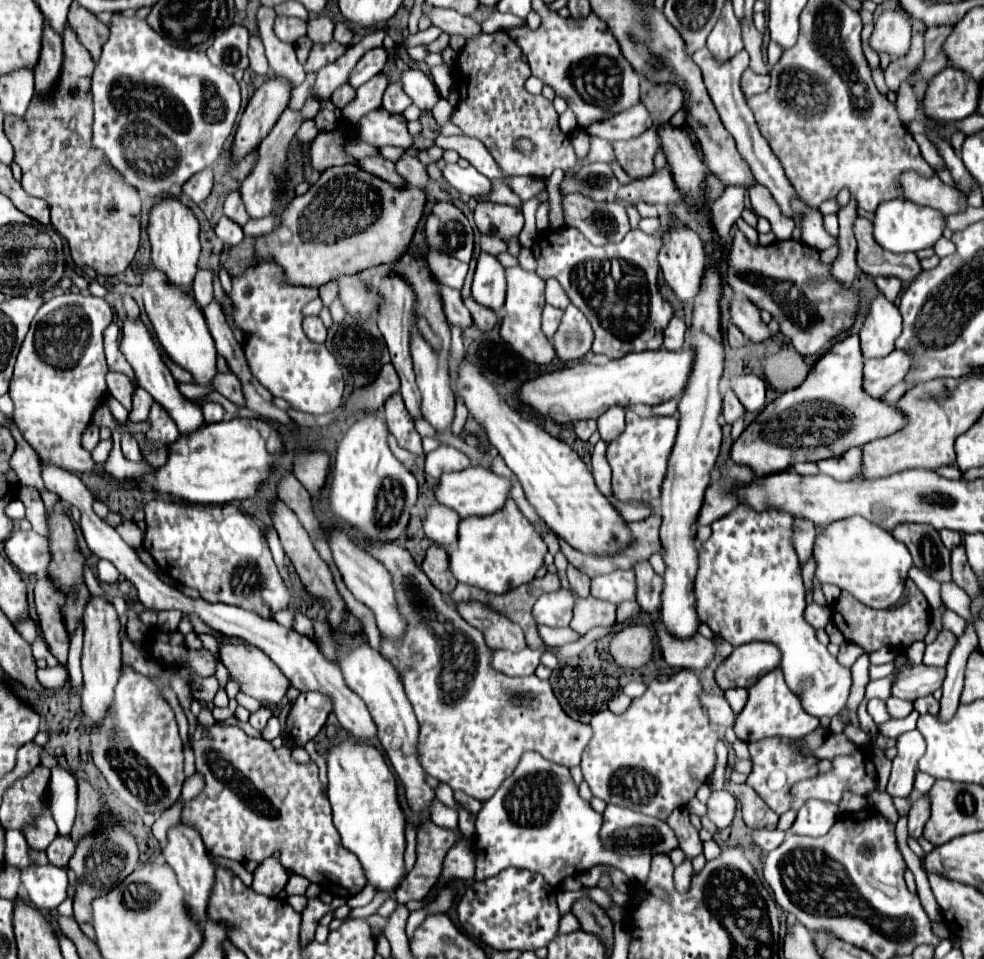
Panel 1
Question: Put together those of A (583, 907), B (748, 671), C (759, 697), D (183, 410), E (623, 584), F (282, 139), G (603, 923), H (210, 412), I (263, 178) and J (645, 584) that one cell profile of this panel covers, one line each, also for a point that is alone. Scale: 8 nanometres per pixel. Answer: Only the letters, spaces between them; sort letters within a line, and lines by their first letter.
A G
B
C
D
E
F I
H
J

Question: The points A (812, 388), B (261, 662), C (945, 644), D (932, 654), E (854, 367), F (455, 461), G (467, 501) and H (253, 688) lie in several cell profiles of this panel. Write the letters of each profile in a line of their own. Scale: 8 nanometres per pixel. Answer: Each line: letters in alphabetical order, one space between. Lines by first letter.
A E
B H
C D
F
G

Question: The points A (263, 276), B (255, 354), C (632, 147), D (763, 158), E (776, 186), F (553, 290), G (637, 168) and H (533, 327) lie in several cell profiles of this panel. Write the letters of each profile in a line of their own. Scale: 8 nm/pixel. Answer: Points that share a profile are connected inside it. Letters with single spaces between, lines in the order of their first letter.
A B
C G
D E
F
H

